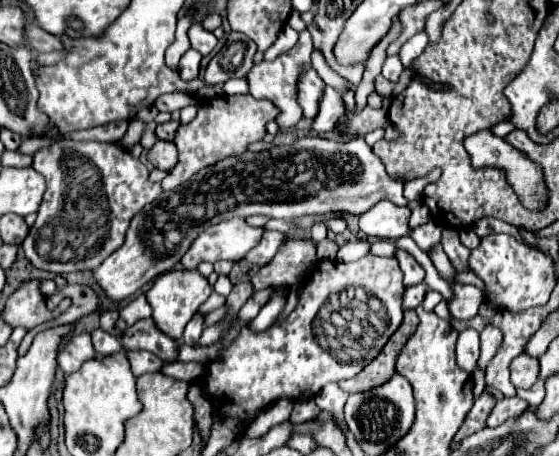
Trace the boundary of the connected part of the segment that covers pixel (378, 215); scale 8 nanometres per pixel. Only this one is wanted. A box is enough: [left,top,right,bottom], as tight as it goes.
[359,201,409,239]

